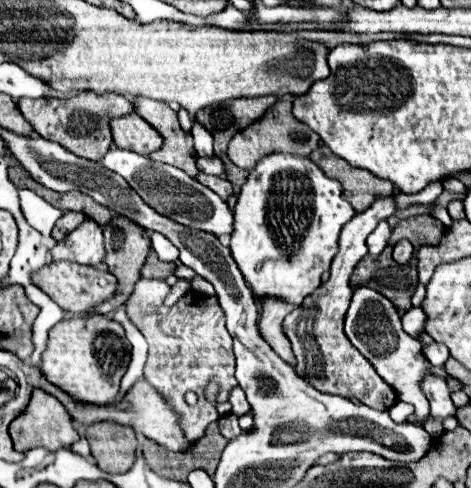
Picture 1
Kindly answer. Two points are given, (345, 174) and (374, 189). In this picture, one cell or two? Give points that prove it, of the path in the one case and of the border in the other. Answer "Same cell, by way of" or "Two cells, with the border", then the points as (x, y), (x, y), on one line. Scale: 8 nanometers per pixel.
Same cell, by way of (359, 187)

